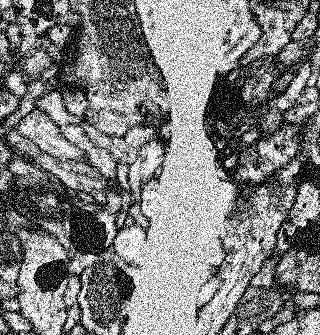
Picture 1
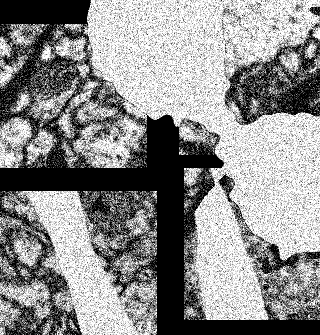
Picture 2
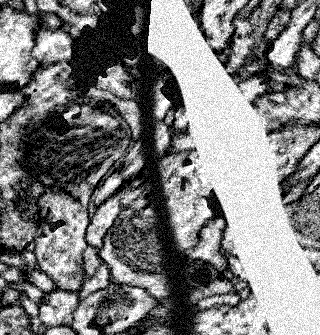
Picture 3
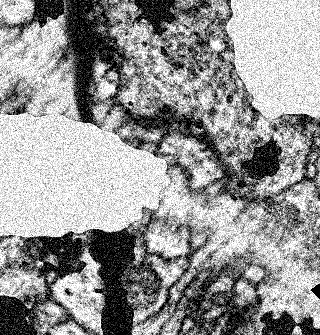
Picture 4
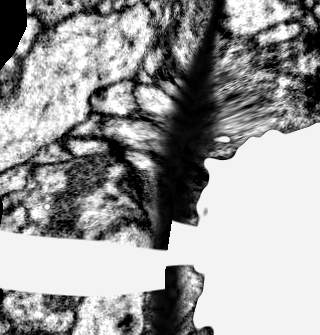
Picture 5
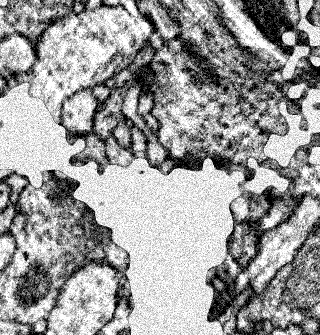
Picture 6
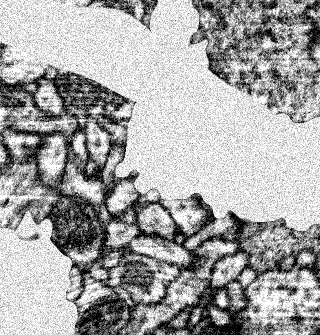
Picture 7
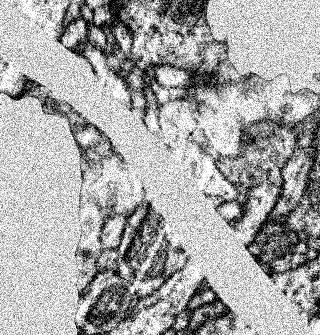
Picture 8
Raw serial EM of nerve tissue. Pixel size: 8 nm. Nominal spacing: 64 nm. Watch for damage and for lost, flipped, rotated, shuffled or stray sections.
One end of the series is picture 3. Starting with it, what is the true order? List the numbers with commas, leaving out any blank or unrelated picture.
3, 1, 8, 5, 6, 4, 7, 2

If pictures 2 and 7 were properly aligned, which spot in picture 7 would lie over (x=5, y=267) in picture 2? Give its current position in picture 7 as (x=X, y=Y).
(x=167, y=238)

